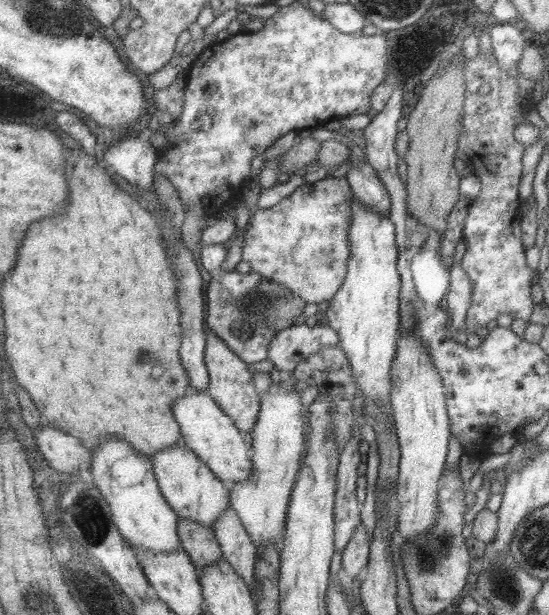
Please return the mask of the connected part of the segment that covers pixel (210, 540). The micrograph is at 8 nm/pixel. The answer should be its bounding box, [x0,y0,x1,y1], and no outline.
[178,517,222,572]

